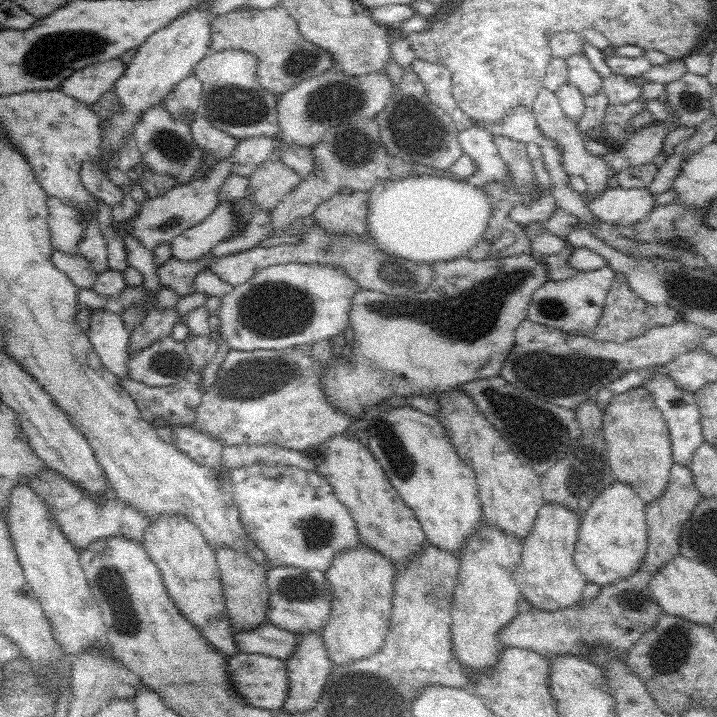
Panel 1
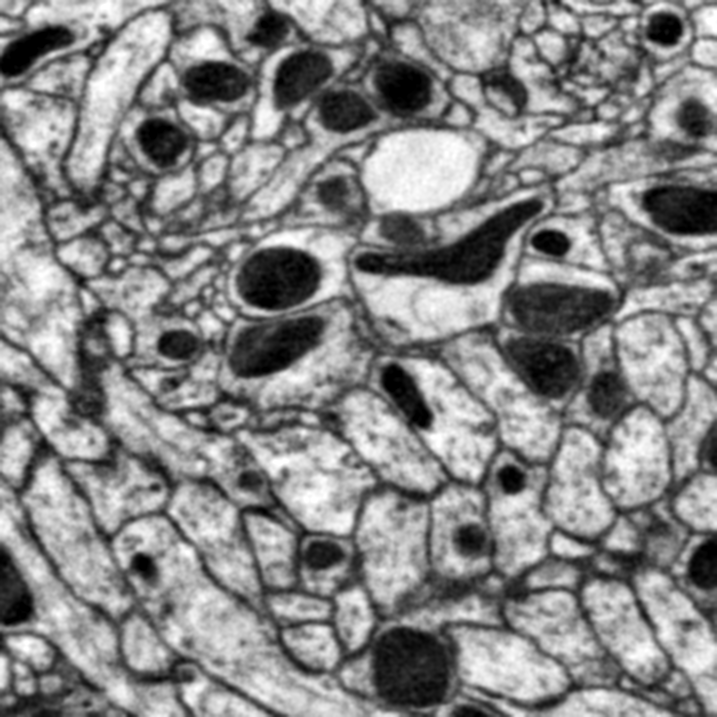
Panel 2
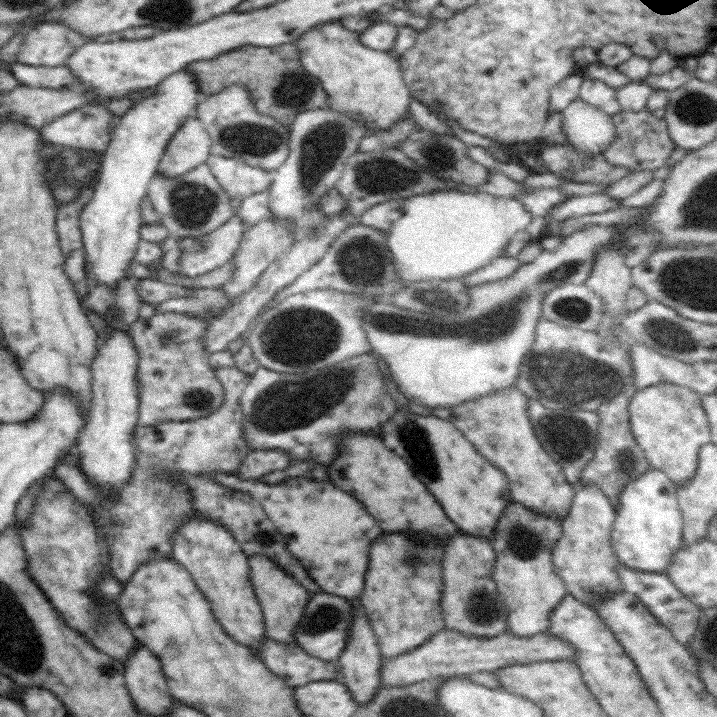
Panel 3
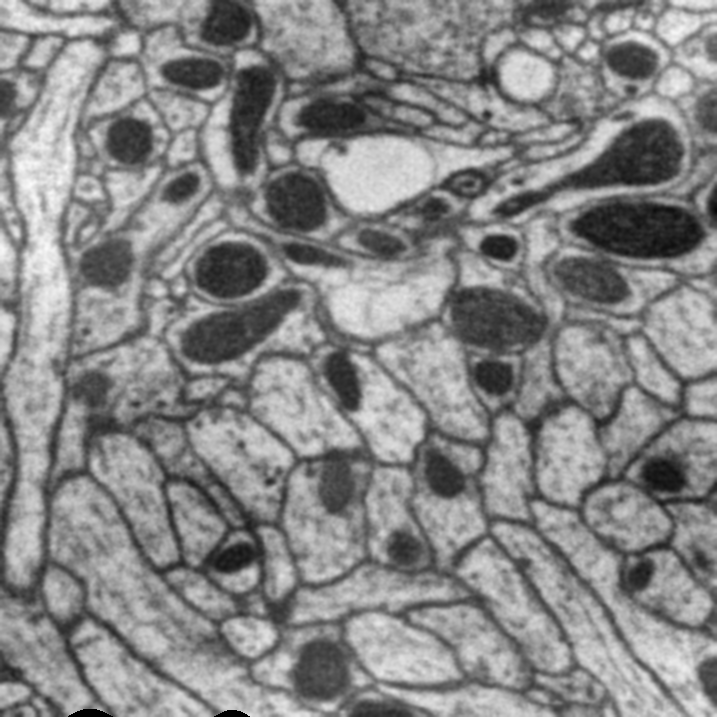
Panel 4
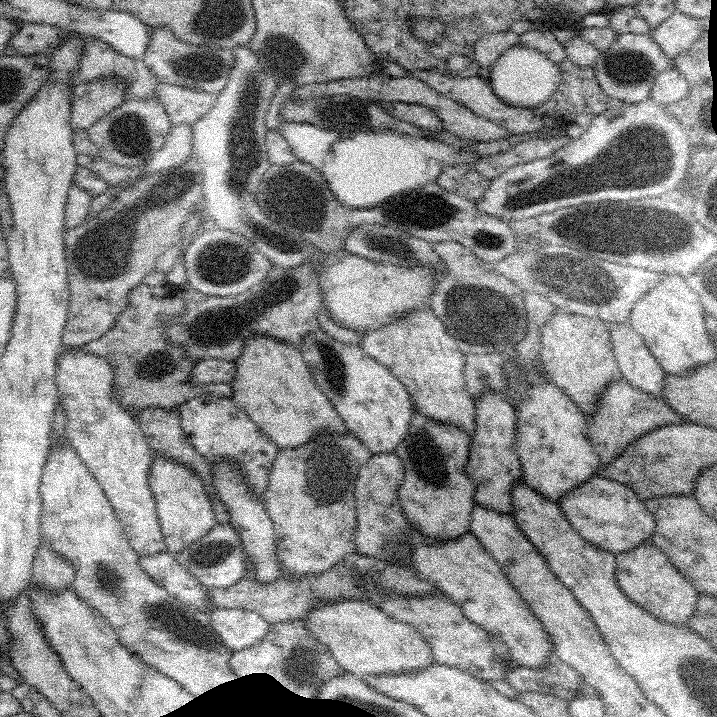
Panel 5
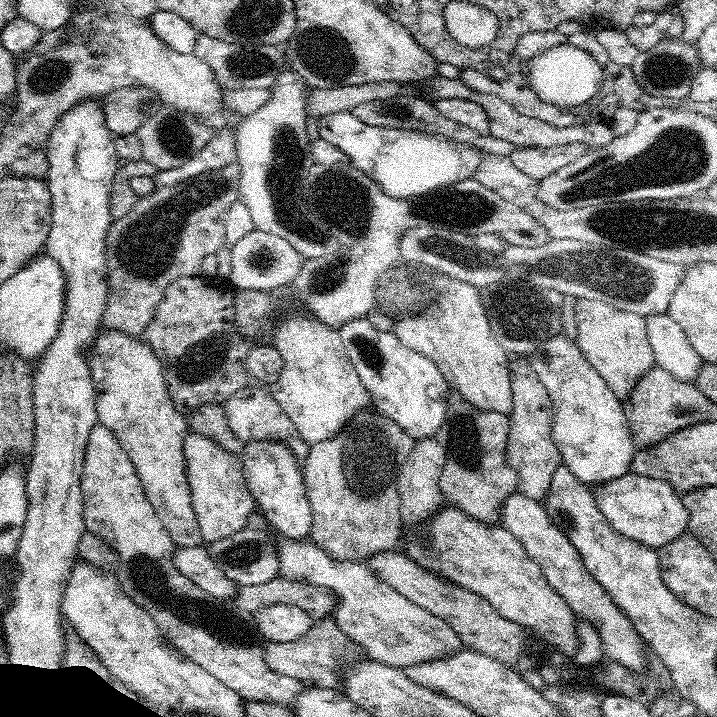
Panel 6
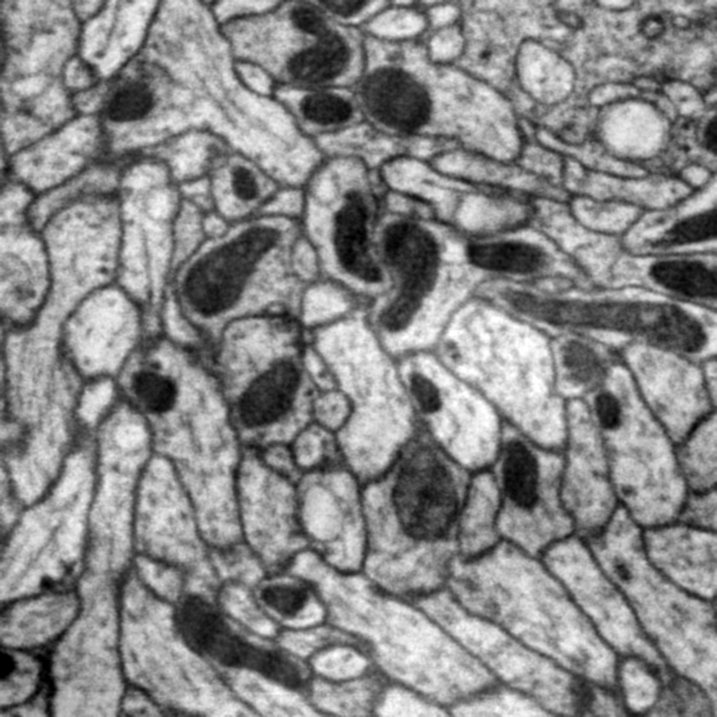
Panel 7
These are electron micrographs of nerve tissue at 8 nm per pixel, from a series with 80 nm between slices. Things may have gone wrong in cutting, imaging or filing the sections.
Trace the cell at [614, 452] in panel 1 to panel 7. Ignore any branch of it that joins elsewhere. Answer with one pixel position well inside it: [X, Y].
[674, 390]

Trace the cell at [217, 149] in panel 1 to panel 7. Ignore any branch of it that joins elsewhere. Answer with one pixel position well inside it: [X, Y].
[363, 142]

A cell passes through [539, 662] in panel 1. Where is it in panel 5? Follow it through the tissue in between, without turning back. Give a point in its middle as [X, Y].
[453, 640]

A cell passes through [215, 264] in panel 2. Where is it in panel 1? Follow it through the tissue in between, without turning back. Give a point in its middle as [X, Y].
[159, 323]

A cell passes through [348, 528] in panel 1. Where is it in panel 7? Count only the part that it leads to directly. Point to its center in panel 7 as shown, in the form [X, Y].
[314, 444]

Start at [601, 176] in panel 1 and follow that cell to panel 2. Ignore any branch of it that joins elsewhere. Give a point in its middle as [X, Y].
[543, 96]

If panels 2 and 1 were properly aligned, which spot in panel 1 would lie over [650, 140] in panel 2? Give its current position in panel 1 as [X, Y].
[660, 215]

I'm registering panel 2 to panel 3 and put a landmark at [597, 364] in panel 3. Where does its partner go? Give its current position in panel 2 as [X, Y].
[574, 292]

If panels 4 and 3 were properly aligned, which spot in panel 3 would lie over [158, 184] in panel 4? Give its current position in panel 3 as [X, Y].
[224, 251]

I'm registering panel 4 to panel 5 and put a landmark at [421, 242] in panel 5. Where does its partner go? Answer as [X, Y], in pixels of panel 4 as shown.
[425, 244]

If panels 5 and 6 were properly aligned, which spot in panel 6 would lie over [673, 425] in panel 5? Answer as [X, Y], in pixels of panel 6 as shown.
[716, 424]

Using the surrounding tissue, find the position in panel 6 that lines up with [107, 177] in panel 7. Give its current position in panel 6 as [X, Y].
[38, 139]

